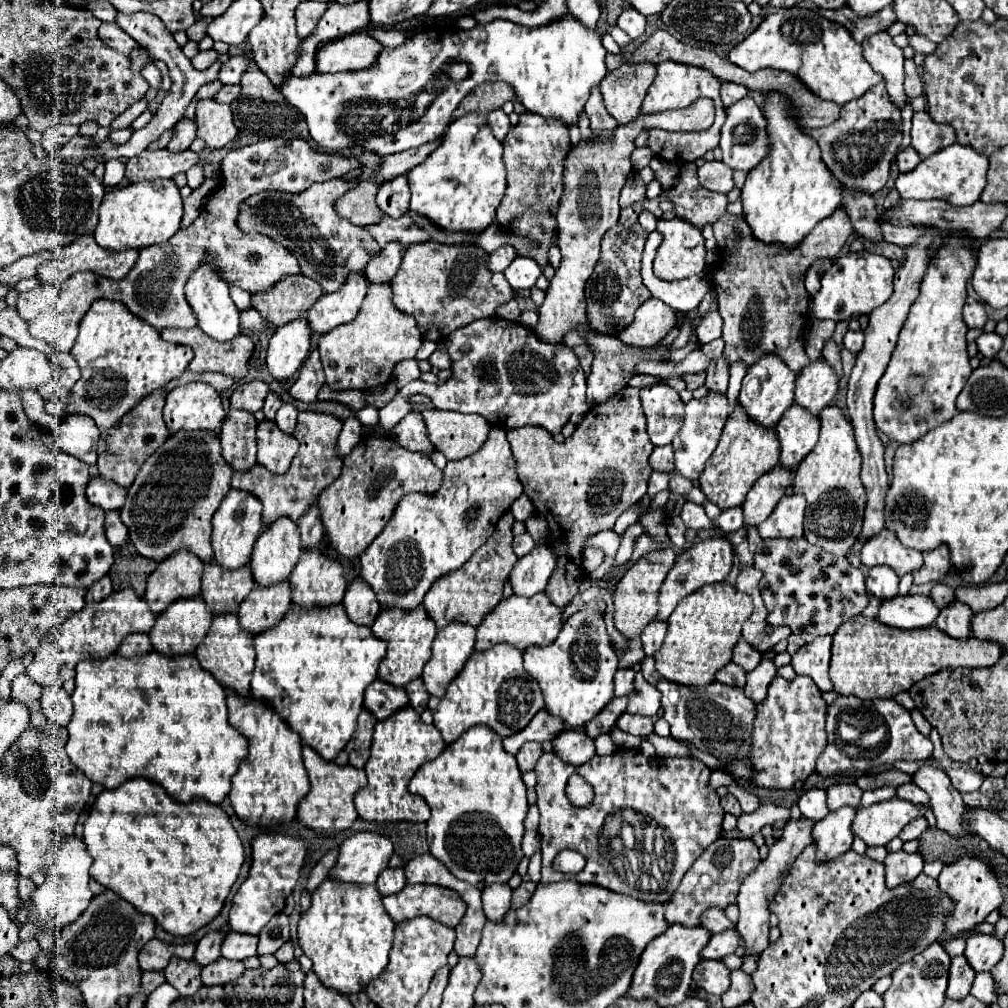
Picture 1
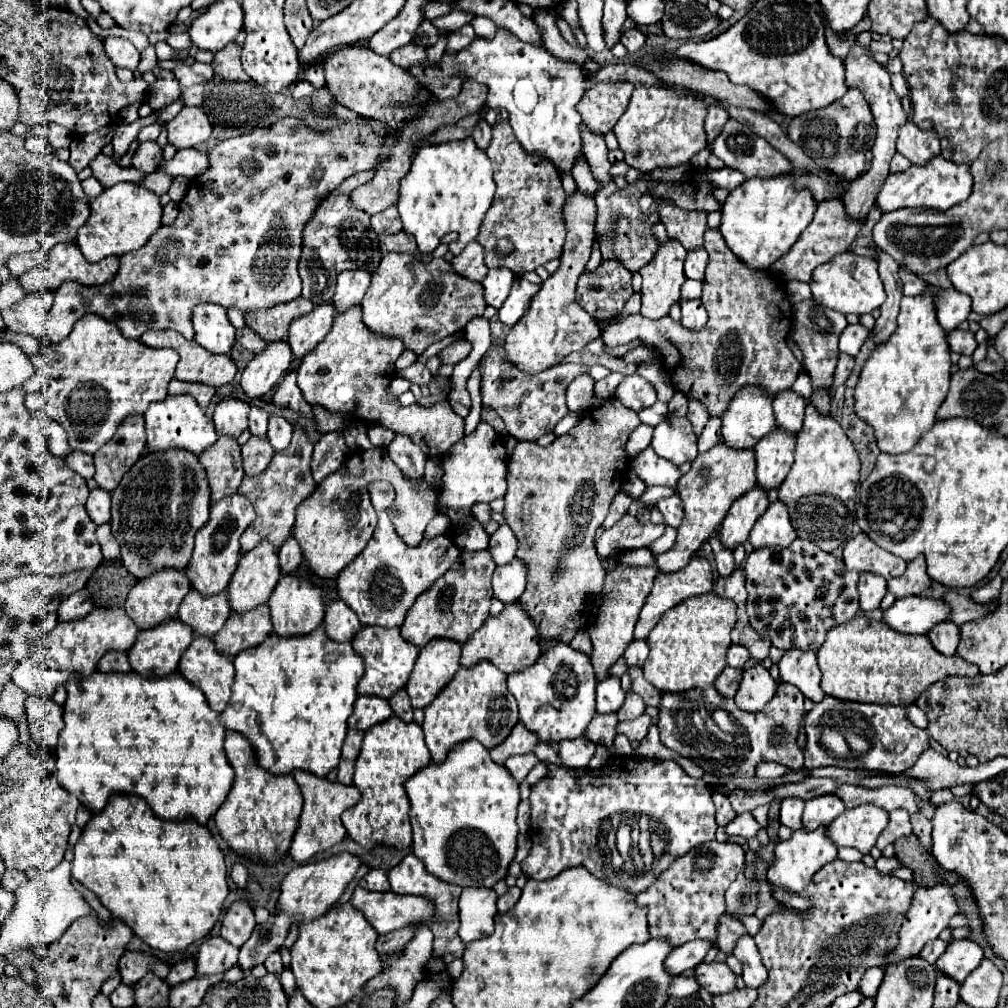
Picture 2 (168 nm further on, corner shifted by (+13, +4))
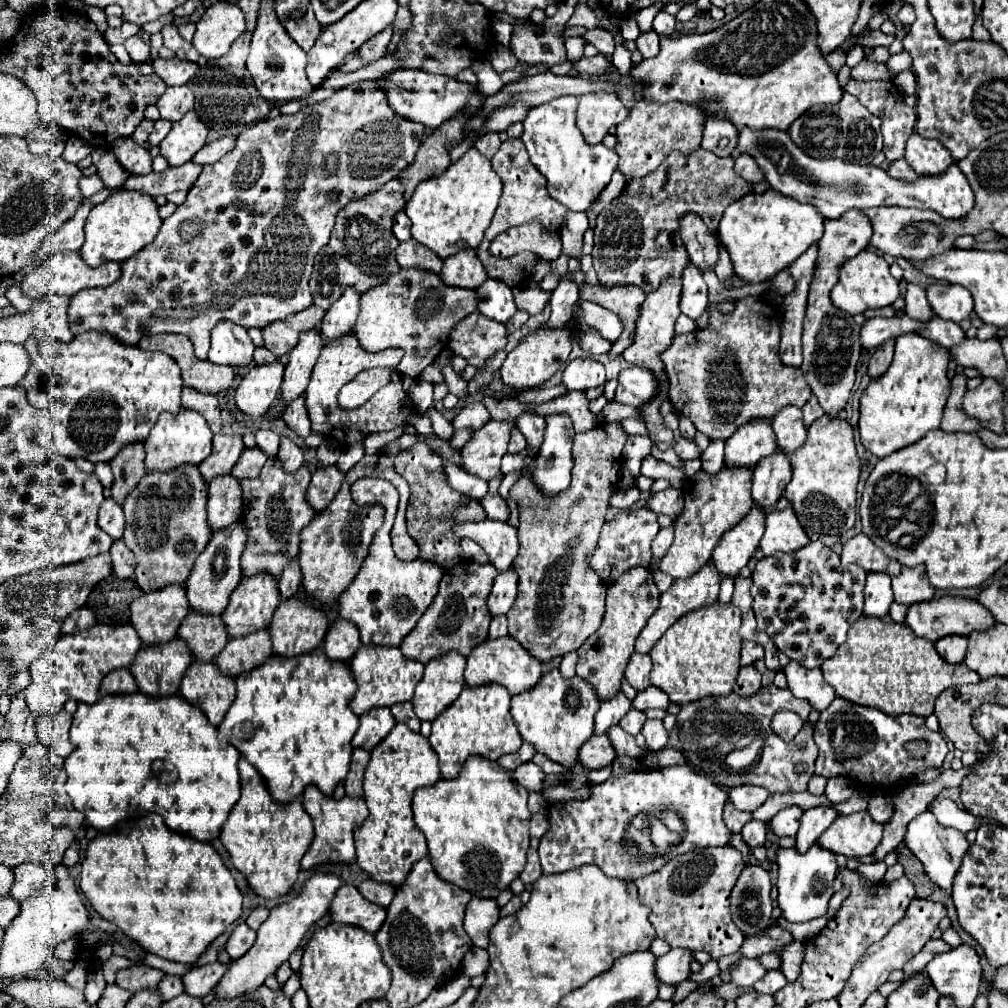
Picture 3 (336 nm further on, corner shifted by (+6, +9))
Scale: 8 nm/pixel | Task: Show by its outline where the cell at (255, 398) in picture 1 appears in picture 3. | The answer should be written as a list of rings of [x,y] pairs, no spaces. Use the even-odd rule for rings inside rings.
[[[214,434],[212,444],[214,444],[212,454],[208,456],[208,460],[200,464],[200,472],[206,482],[212,480],[214,476],[230,472],[244,450],[244,442],[240,434]]]

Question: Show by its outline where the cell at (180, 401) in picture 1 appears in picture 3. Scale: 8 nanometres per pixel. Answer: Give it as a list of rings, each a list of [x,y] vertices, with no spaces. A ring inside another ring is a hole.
[[[182,408],[178,414],[162,412],[156,424],[152,426],[144,446],[146,446],[146,470],[166,472],[180,464],[200,464],[202,460],[206,460],[212,452],[212,430],[206,418],[192,408]]]

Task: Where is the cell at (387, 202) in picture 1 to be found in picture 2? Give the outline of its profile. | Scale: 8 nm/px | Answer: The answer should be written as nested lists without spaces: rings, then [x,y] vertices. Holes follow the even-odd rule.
[[[389,207],[377,215],[371,217],[371,227],[375,233],[399,233],[401,231],[401,219],[399,219],[399,213],[397,213],[397,207]]]

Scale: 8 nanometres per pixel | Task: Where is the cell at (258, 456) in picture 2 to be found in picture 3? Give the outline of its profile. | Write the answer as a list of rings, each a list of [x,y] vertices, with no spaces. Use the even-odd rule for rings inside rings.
[[[258,446],[246,448],[240,454],[236,466],[232,468],[232,476],[240,478],[240,480],[244,480],[244,478],[256,478],[260,474],[260,470],[262,470],[262,466],[264,466],[266,460],[268,460],[268,456]]]

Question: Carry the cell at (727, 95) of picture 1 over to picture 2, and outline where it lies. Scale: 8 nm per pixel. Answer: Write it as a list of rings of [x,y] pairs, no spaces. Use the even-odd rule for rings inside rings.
[[[713,105],[709,107],[709,113],[705,117],[705,133],[707,133],[707,147],[713,145],[717,133],[721,133],[721,129],[725,127],[725,121],[727,121],[727,111],[719,105]]]

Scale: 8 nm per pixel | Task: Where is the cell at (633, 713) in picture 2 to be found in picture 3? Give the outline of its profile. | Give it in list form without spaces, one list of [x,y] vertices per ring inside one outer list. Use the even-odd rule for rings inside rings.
[[[630,708],[630,710],[628,710],[628,714],[620,720],[620,726],[622,726],[628,734],[636,736],[636,734],[642,730],[644,722],[646,722],[644,712],[642,712],[642,710],[636,710],[636,708]]]

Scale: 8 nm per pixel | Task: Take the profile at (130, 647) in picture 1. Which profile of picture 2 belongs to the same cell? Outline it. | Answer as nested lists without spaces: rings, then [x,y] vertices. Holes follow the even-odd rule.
[[[111,651],[107,653],[101,661],[99,661],[99,667],[97,667],[101,673],[129,673],[131,667],[129,667],[129,661],[127,661],[127,653],[121,653],[121,651]]]

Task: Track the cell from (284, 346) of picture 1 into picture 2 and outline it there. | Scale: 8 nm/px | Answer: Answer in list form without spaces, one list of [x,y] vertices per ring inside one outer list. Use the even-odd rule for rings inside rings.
[[[287,341],[269,343],[263,353],[255,355],[243,375],[241,375],[241,389],[249,399],[261,399],[269,393],[289,371],[291,367],[291,349]]]

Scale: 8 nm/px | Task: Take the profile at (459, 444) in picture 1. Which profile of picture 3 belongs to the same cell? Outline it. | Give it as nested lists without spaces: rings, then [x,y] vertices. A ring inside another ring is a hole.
[[[348,332],[340,336],[340,340],[332,340],[326,344],[322,350],[312,376],[310,384],[306,388],[306,408],[312,420],[312,430],[318,430],[326,436],[336,438],[342,446],[350,446],[354,442],[362,442],[368,434],[374,432],[384,432],[384,430],[394,430],[396,426],[402,426],[408,422],[408,418],[414,414],[414,404],[410,402],[408,394],[402,390],[402,378],[394,372],[392,382],[388,382],[384,388],[380,388],[366,404],[354,410],[344,410],[338,406],[338,392],[344,384],[348,384],[358,372],[376,368],[376,366],[388,366],[394,370],[402,360],[402,352],[398,348],[388,348],[382,352],[368,352],[360,346],[358,338],[354,332]]]

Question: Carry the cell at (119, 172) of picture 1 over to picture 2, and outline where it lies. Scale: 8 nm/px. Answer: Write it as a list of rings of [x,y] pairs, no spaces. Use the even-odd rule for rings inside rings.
[[[89,177],[89,179],[85,179],[81,182],[83,187],[83,191],[85,191],[85,195],[87,195],[87,199],[89,201],[93,201],[101,191],[103,191],[103,187],[101,187],[101,183],[95,179],[95,177]]]

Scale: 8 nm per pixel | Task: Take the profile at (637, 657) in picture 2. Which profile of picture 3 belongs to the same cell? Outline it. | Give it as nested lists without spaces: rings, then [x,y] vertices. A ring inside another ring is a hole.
[[[634,652],[630,656],[628,668],[626,668],[626,680],[636,688],[636,690],[644,690],[650,682],[648,682],[648,674],[652,670],[652,660],[650,654],[640,654]]]

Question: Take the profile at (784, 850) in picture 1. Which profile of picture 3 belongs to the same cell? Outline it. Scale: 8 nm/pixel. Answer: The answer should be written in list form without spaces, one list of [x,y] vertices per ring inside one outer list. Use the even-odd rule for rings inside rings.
[[[768,970],[768,974],[754,984],[754,990],[762,994],[776,994],[780,988],[784,988],[784,984],[786,984],[786,978],[780,970]]]

